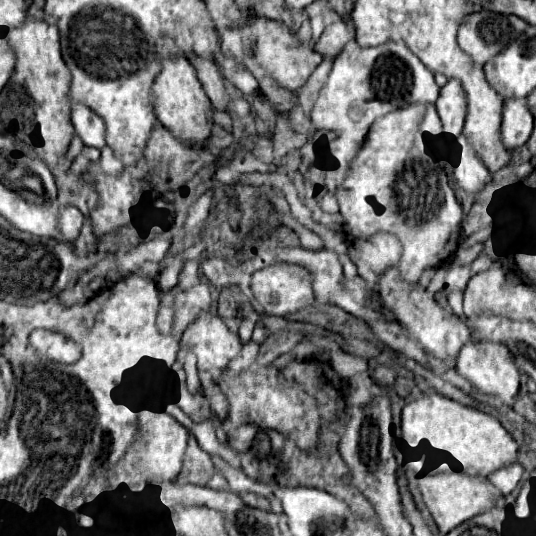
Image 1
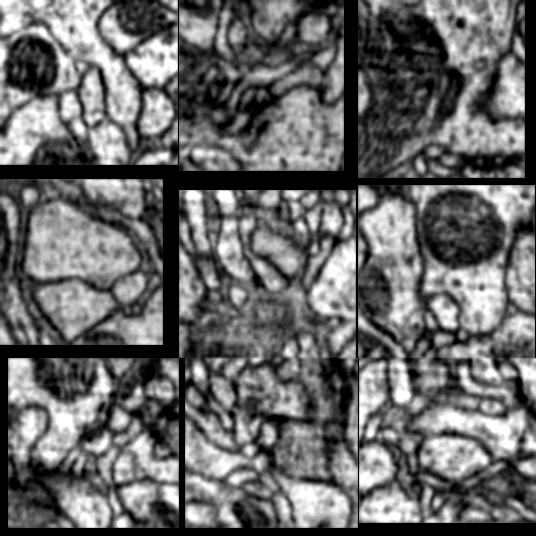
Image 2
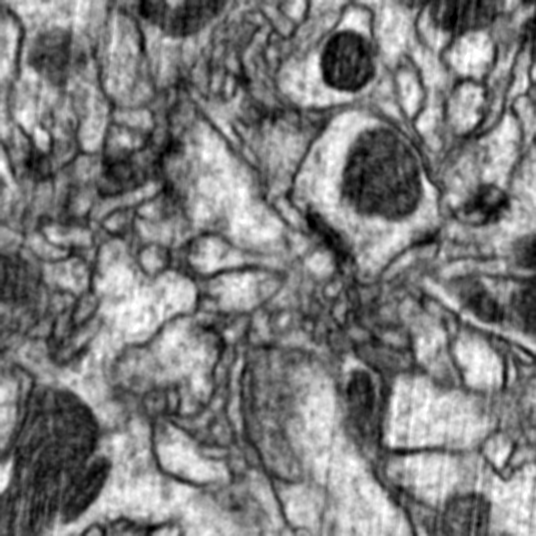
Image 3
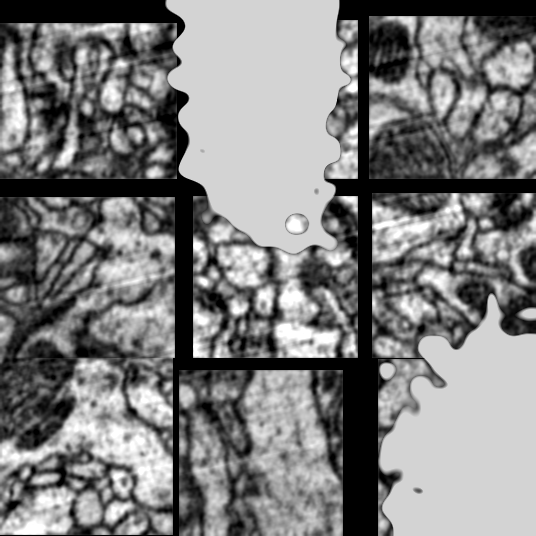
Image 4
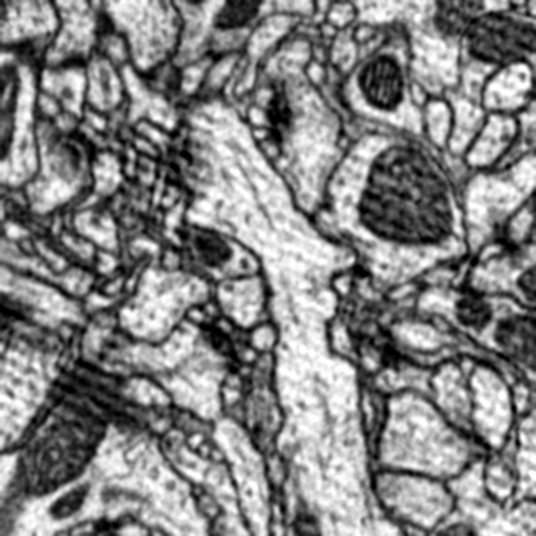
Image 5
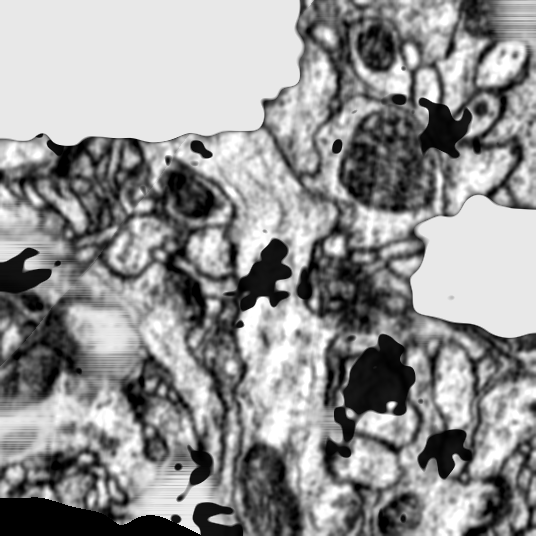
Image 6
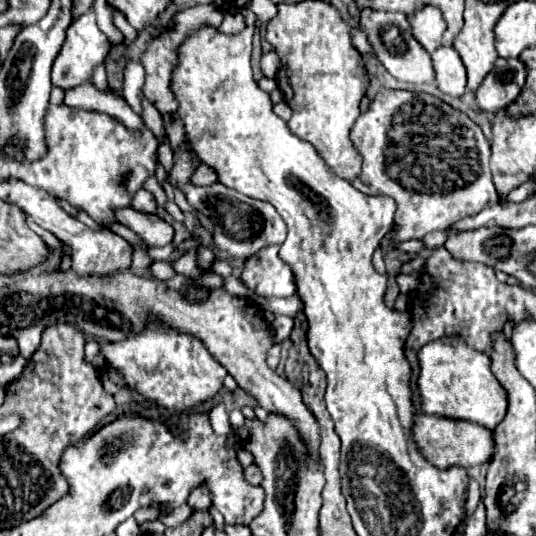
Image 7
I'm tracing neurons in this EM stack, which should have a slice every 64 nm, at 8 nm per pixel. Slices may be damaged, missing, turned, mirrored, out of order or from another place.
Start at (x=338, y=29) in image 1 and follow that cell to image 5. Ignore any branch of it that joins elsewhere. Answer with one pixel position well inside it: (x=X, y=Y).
(x=341, y=16)

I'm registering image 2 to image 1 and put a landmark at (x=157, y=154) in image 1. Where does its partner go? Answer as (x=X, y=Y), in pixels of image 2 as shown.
(x=513, y=339)

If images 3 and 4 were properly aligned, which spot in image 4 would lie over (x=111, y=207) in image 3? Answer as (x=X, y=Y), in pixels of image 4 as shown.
(x=121, y=167)

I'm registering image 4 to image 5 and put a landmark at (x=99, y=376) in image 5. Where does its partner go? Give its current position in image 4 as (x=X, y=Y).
(x=71, y=334)

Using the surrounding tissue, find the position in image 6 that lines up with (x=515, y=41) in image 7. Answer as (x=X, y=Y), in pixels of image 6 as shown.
(x=495, y=77)

